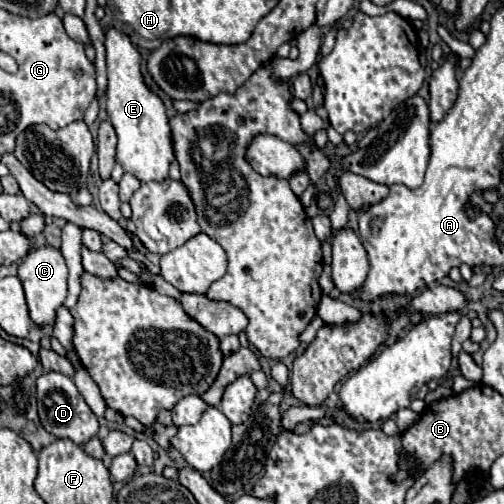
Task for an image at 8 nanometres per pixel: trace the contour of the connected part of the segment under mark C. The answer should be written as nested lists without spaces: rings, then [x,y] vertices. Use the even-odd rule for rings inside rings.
[[[43,245],[43,247],[31,249],[27,253],[27,257],[21,261],[21,265],[17,269],[17,277],[23,283],[30,318],[35,323],[51,325],[55,319],[55,311],[63,305],[65,295],[67,295],[67,265],[65,265],[61,251],[55,249],[53,245]]]

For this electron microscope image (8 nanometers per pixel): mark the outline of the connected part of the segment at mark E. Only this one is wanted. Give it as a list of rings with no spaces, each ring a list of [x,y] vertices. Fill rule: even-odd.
[[[117,27],[105,33],[107,51],[107,113],[117,133],[117,161],[127,173],[133,173],[139,181],[161,181],[169,175],[169,163],[173,161],[173,147],[169,141],[171,127],[167,123],[165,105],[155,95],[141,73],[141,53],[131,43],[129,35]]]

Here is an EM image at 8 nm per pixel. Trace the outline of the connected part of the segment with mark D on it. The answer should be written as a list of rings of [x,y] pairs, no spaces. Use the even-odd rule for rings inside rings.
[[[43,373],[37,379],[37,403],[39,403],[39,417],[41,417],[41,425],[53,433],[55,437],[61,439],[71,439],[77,445],[87,443],[93,435],[97,435],[99,423],[97,417],[93,415],[93,411],[87,407],[85,399],[81,397],[81,393],[77,391],[75,383],[71,377],[63,375],[63,373]]]

